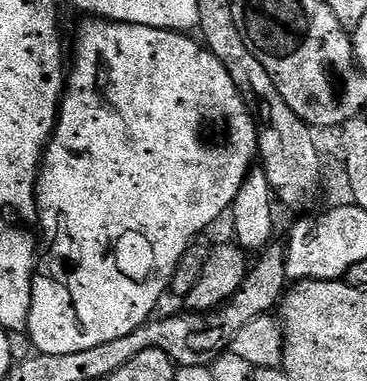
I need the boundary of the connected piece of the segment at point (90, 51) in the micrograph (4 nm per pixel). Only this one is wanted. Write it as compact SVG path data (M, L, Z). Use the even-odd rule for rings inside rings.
M87 19L84 21L87 22L80 27L79 38L75 41L75 58L72 61L70 58L69 61L69 72L65 77L63 100L59 103L59 115L55 123L55 131L51 134L51 139L47 142L47 147L43 151L43 164L39 166L39 184L35 187L35 196L42 202L38 206L37 225L43 228L43 233L47 236L47 241L51 244L52 251L55 252L55 258L51 261L51 273L39 271L36 272L35 278L33 279L26 336L28 338L31 337L32 343L36 345L34 348L45 355L73 355L76 351L89 351L89 347L98 347L100 343L113 343L113 339L121 339L125 335L129 335L129 331L137 331L137 327L141 327L146 321L152 320L153 314L156 312L154 309L158 307L159 300L163 297L163 292L165 294L168 292L171 280L173 279L173 271L177 267L181 255L185 255L185 247L189 247L189 243L193 238L206 234L208 232L207 228L222 213L224 216L230 210L231 205L235 202L237 191L241 187L243 180L247 177L259 152L259 130L251 110L247 108L247 104L243 101L243 96L237 91L233 79L229 79L229 71L225 71L221 67L218 59L206 47L200 44L196 38L196 42L191 38L194 36L188 35L187 33L173 33L170 29L154 29L153 27L141 27L140 25L126 25L120 21L104 21L102 19ZM210 133L215 137L223 137L223 141L203 141Z

